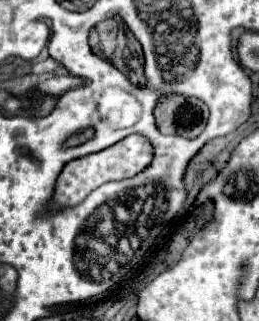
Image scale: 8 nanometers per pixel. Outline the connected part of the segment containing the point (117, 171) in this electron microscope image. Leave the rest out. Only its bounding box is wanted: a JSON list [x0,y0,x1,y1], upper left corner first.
[53,135,153,207]

